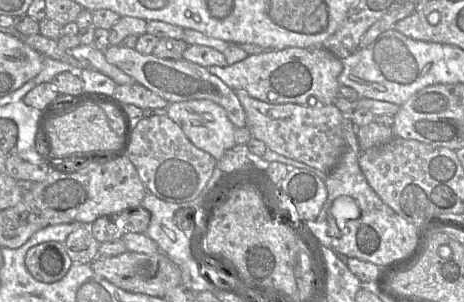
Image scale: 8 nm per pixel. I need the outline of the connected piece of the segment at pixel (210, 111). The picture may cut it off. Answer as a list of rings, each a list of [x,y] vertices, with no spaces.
[[[211,100],[169,103],[167,116],[180,126],[194,146],[216,160],[236,145],[236,127],[228,119],[225,109]]]

